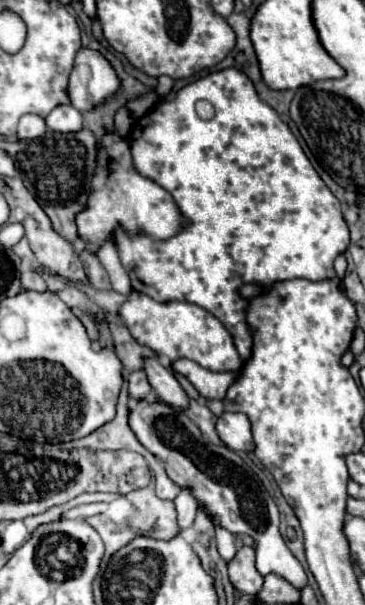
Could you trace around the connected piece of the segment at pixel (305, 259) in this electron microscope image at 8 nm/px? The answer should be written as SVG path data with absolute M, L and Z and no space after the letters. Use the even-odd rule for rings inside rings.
M225 68L219 72L211 72L187 86L183 86L173 98L159 102L155 108L151 108L143 118L135 120L129 136L127 136L129 144L131 144L131 152L133 152L133 164L135 168L145 176L155 180L159 186L163 186L167 192L173 194L181 214L191 222L187 228L183 228L177 236L169 238L169 240L151 240L147 236L125 236L121 230L117 230L115 234L115 244L119 250L119 258L123 268L127 270L133 290L143 292L147 296L151 296L157 302L171 302L171 300L181 300L181 302L191 302L197 304L201 308L205 308L207 312L215 314L225 326L227 330L235 336L235 344L241 346L237 348L241 360L247 360L247 356L251 356L251 332L247 332L247 320L243 320L243 312L247 312L247 298L243 298L239 294L243 284L257 284L257 286L271 286L275 282L283 282L283 280L295 280L295 278L303 278L303 280L311 280L311 282L319 282L319 280L333 280L337 278L337 272L333 268L335 258L339 254L343 254L349 246L349 228L345 224L345 218L341 214L341 204L339 200L331 194L331 190L325 186L325 182L319 178L319 174L315 172L315 168L311 166L309 158L305 156L303 148L299 146L297 138L293 136L293 132L289 130L289 126L279 118L279 114L263 100L259 100L255 86L251 84L249 76L243 76L243 72L239 72L237 68ZM197 100L209 100L215 108L215 116L211 120L201 120L195 112L195 102Z

